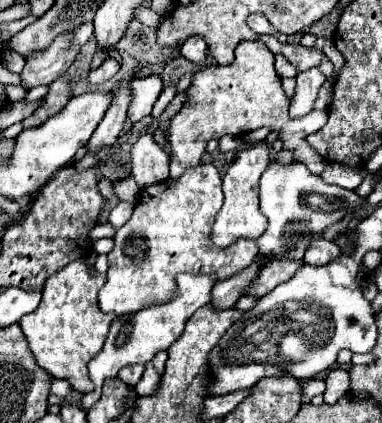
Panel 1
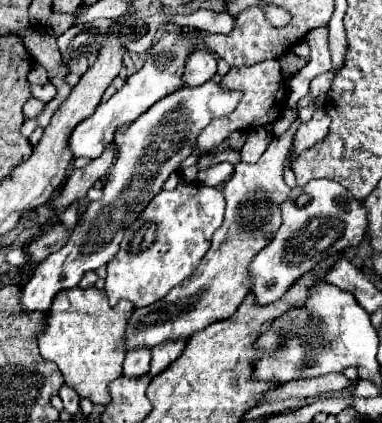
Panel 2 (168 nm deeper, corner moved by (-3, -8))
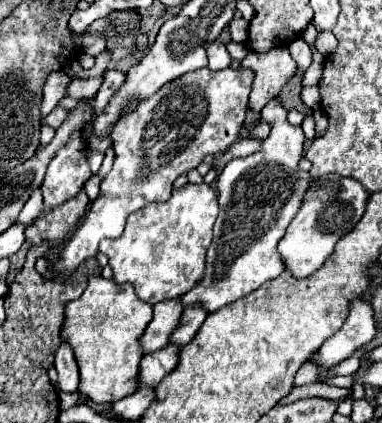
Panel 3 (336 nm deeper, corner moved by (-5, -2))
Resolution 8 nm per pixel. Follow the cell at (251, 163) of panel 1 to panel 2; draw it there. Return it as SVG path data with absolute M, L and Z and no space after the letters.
M299 118L282 136L274 138L256 164L238 162L232 178L224 184L226 216L220 230L212 236L212 246L194 274L172 288L164 300L136 308L128 320L124 334L124 352L132 348L148 348L164 344L166 340L188 340L212 322L230 318L248 294L248 264L268 242L264 234L276 232L282 224L280 204L288 198L290 188L282 180L284 164L292 150L292 138L300 125Z

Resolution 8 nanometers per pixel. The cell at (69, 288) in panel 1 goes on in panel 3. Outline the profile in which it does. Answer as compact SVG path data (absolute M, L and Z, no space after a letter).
M90 276L88 288L78 300L72 300L66 304L64 310L64 326L62 326L62 336L66 338L68 344L72 344L76 362L80 366L80 394L86 396L92 402L116 402L122 400L124 396L130 396L138 388L138 364L144 356L140 336L144 334L146 326L152 320L152 306L148 302L142 302L134 288L130 284L118 286L114 280L102 278L102 276Z

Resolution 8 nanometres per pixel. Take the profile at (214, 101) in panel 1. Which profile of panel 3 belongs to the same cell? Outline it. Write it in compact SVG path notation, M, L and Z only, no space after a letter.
M286 46L268 52L250 52L242 60L242 68L256 72L250 92L250 108L254 112L260 112L268 100L278 96L282 86L296 74L296 62Z

